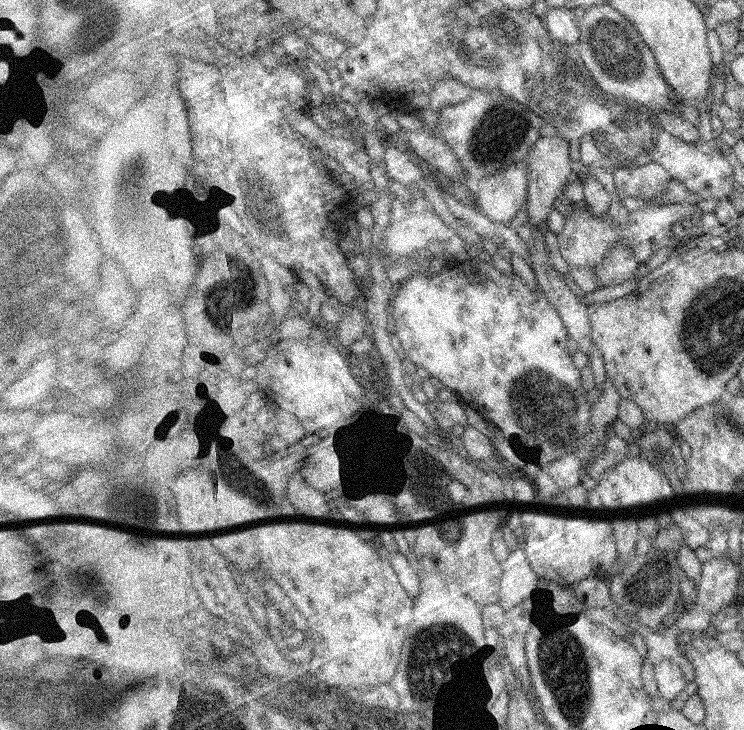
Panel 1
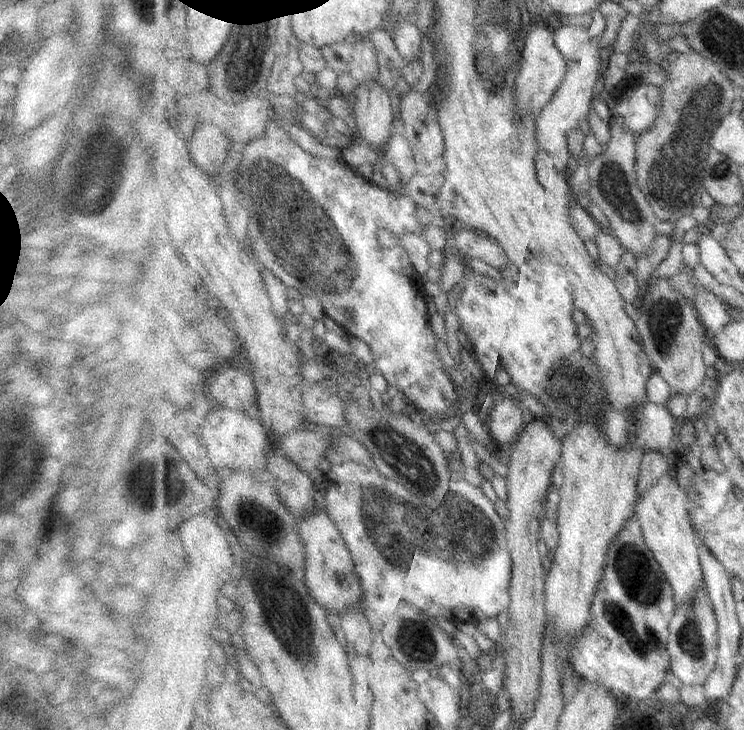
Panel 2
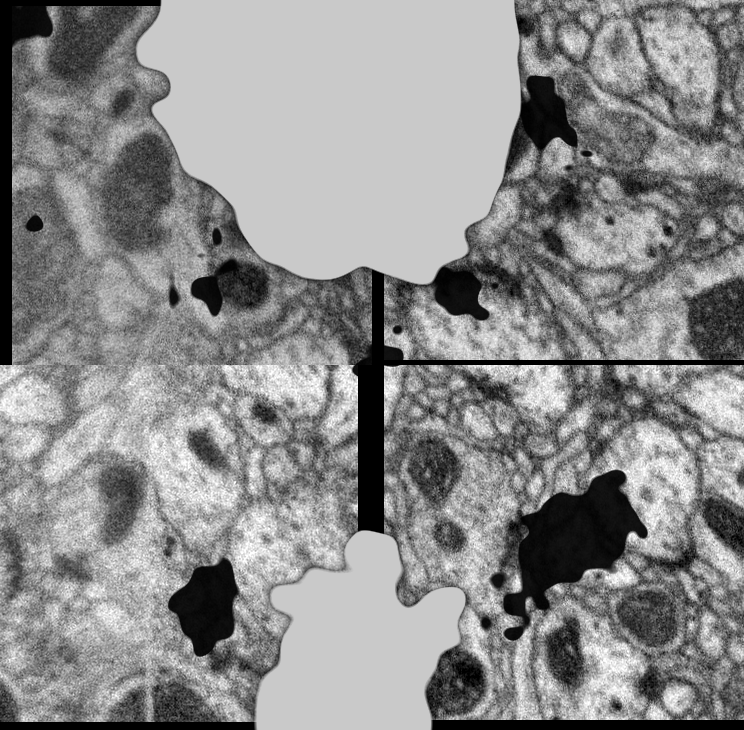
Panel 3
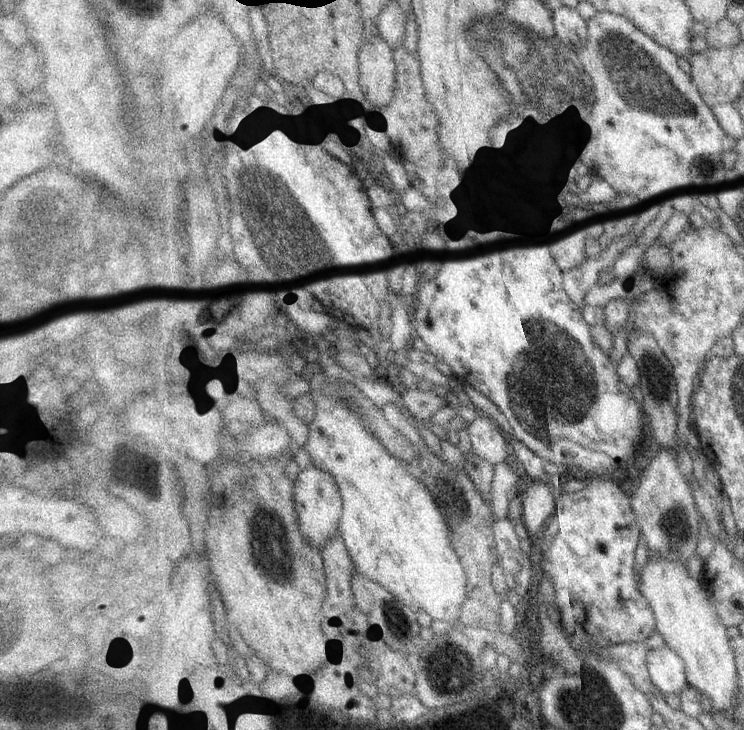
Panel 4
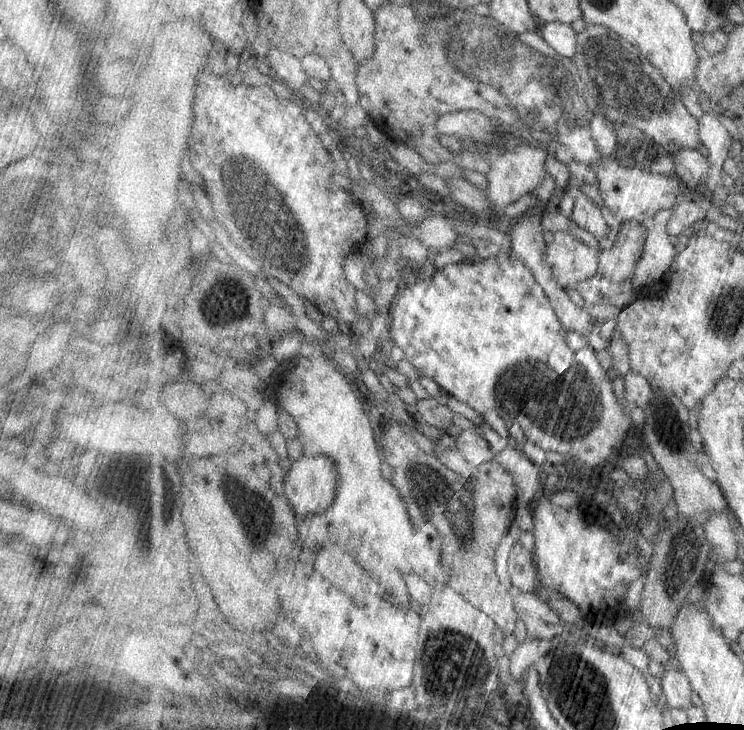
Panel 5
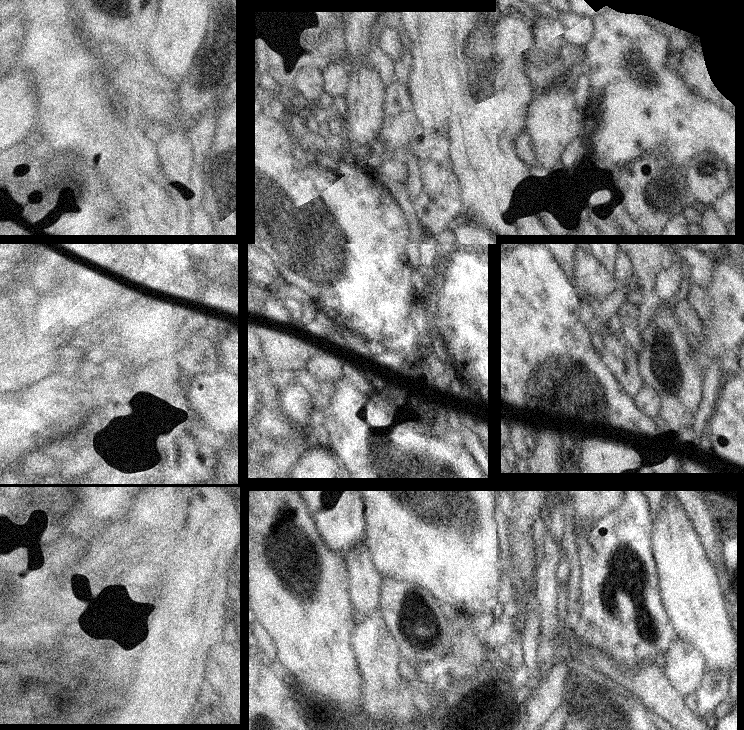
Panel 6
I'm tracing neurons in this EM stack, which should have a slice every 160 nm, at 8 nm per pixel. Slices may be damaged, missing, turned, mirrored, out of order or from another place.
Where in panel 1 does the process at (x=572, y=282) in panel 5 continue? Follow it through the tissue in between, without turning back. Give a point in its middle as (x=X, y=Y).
(x=585, y=241)

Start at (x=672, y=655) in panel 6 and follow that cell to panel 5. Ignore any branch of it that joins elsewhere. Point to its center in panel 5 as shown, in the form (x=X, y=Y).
(x=678, y=690)

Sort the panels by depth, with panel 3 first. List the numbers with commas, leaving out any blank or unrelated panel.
3, 1, 5, 4, 6, 2

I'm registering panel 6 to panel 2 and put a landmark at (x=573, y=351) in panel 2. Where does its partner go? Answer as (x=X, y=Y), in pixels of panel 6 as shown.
(x=577, y=363)

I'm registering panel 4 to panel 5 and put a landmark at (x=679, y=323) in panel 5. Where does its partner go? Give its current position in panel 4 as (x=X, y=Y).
(x=667, y=306)

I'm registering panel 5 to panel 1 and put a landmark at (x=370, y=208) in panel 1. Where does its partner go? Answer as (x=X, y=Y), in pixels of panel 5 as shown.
(x=362, y=220)

